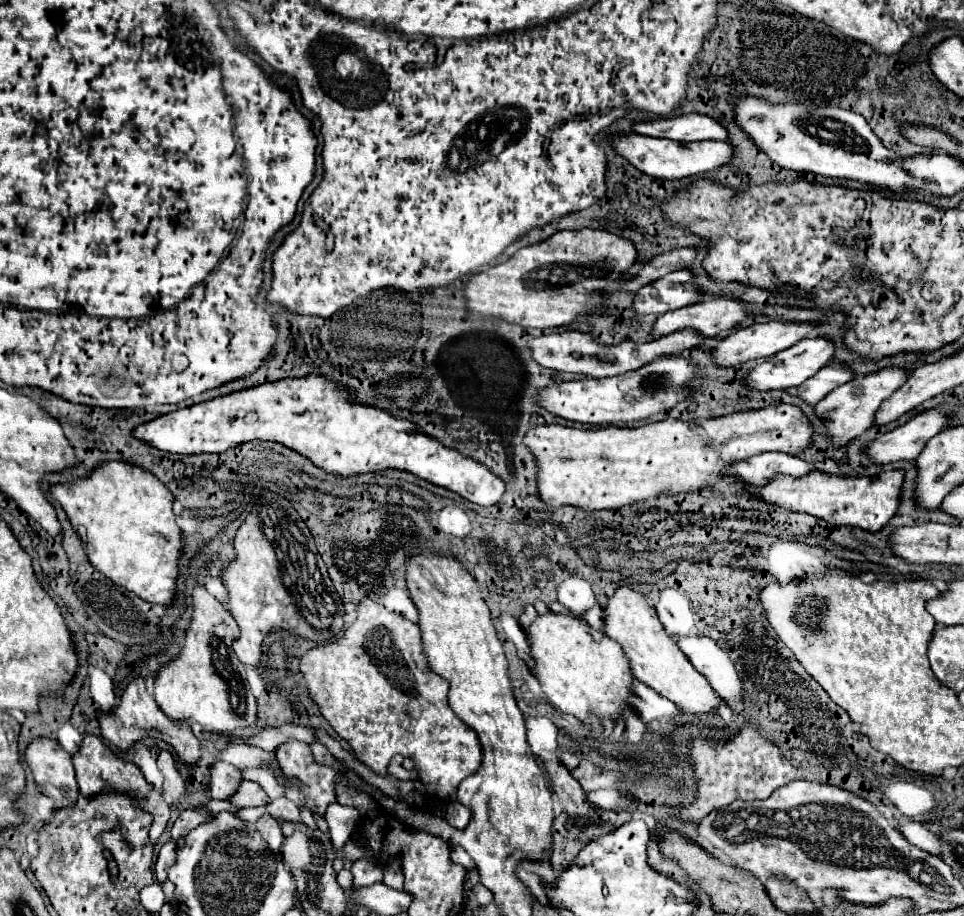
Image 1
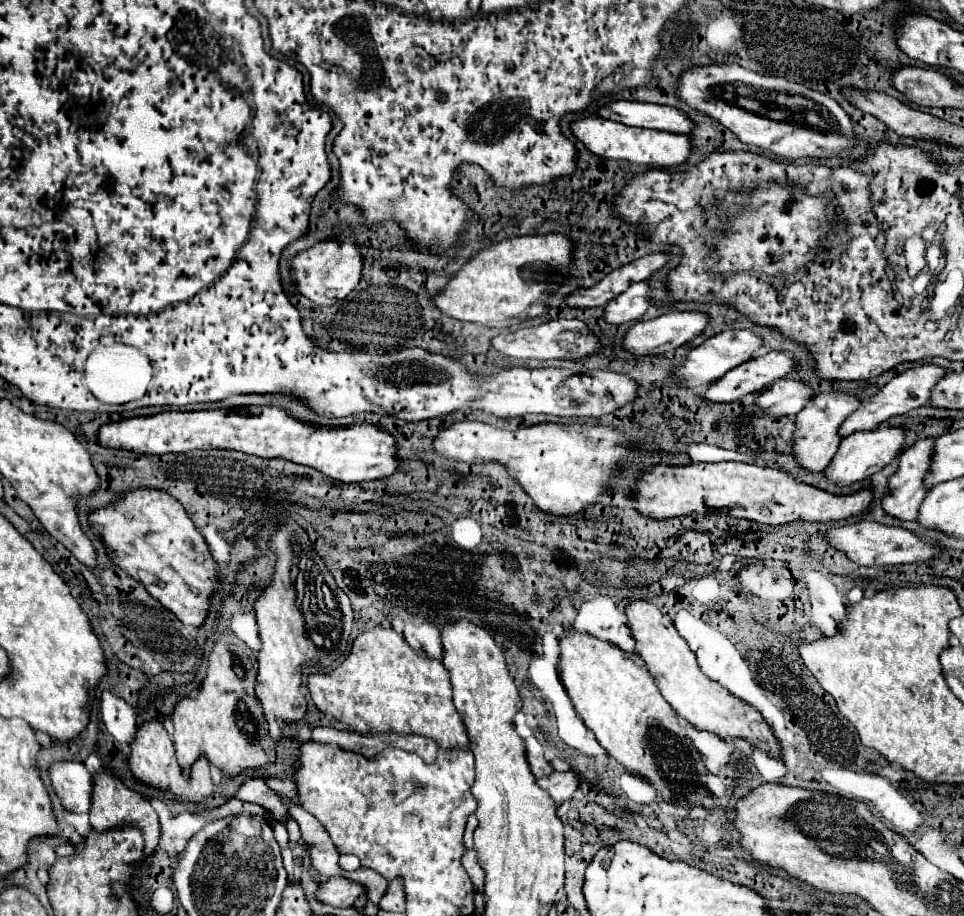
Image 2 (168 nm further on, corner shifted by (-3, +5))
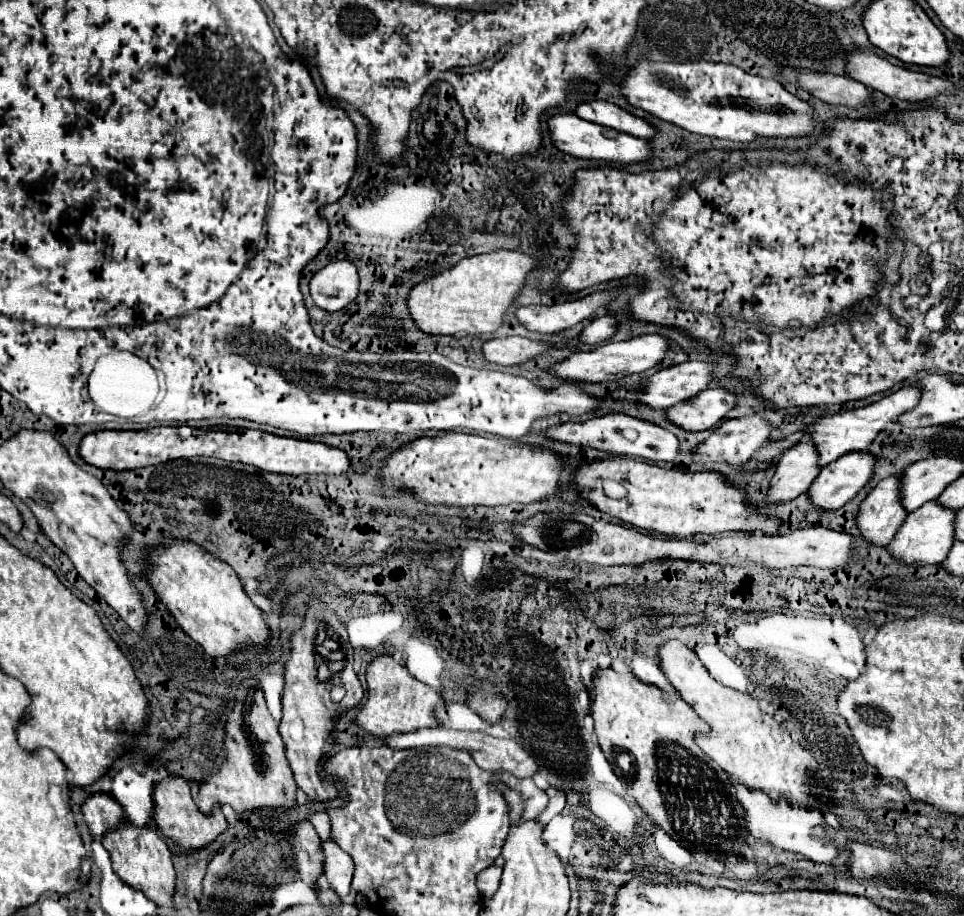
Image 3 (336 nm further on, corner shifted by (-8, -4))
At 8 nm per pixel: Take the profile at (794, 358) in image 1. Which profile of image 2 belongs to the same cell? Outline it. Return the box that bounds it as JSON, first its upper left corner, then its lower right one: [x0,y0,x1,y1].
[700,350,798,402]

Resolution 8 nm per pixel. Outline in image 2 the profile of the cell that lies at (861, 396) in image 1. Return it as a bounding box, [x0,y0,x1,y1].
[792,392,862,472]

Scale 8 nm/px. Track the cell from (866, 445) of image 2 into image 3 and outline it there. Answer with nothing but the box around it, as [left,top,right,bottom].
[807,453,875,511]

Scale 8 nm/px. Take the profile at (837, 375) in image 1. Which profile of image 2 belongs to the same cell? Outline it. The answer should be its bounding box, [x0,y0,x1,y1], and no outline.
[756,378,814,418]

